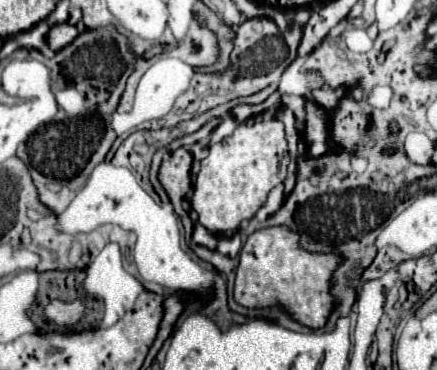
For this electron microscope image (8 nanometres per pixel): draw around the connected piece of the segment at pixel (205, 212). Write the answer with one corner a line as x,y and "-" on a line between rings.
276,118
268,122
256,122
252,126
240,124
236,130
226,136
220,144
212,144
208,150
208,156
200,162
200,170
194,180
194,190
192,190
192,210
198,214
198,222
214,234
230,232
236,230
242,220
250,220
254,212
266,202
268,192
284,182
286,178
286,166
288,166
288,142
284,138
284,124

